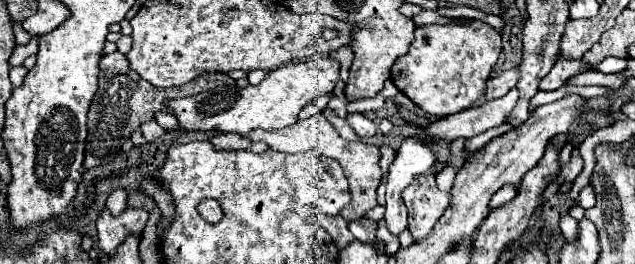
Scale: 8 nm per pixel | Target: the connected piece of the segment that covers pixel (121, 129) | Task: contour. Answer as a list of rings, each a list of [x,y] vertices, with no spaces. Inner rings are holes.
[[[112,52],[100,58],[100,88],[94,96],[94,102],[88,112],[88,138],[86,138],[86,156],[84,156],[84,168],[94,168],[98,164],[112,162],[118,152],[122,150],[122,144],[130,138],[130,132],[136,130],[142,122],[152,120],[158,110],[164,110],[166,98],[180,98],[198,94],[202,90],[212,90],[219,86],[230,86],[235,80],[228,74],[202,74],[200,78],[180,86],[180,88],[154,88],[146,80],[138,78],[132,70],[126,66],[126,56],[120,52]]]

